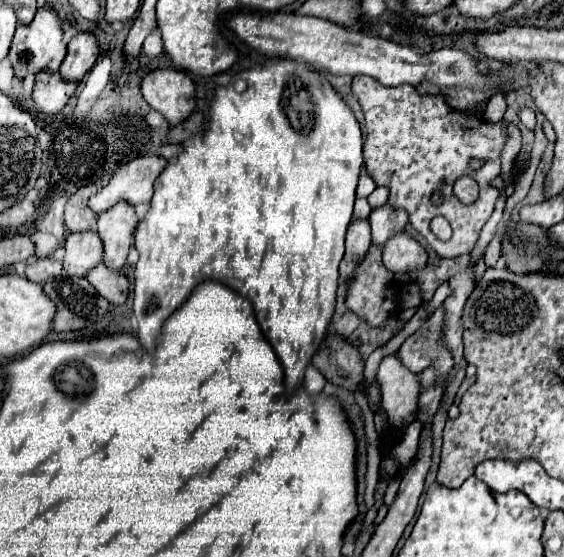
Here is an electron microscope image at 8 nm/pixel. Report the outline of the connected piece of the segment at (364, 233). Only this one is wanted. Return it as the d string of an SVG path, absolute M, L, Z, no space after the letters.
M360 220L350 224L346 234L346 254L340 262L340 276L344 280L350 280L360 260L364 260L368 248L370 248L370 224L368 220Z

